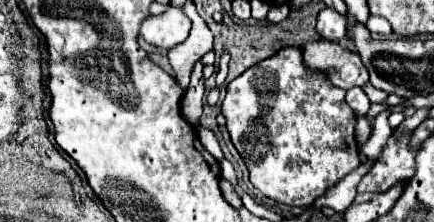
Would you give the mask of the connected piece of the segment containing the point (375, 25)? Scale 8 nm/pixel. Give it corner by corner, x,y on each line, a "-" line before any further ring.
371,16
365,26
367,26
373,34
379,34
379,36
389,36
389,34
393,34
393,28
391,28
389,22
387,22
385,18
381,18
381,16

